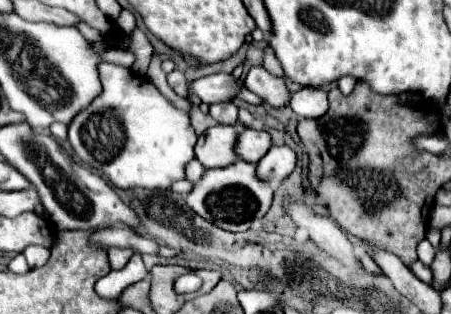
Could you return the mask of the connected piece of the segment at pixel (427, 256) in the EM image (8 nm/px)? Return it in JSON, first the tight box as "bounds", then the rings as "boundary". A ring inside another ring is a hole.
{"bounds":[417,239,435,265],"boundary":[[[423,239],[417,245],[417,255],[419,255],[419,261],[423,261],[425,265],[431,265],[433,263],[433,257],[435,257],[435,249],[431,247],[431,243],[427,239]]]}

